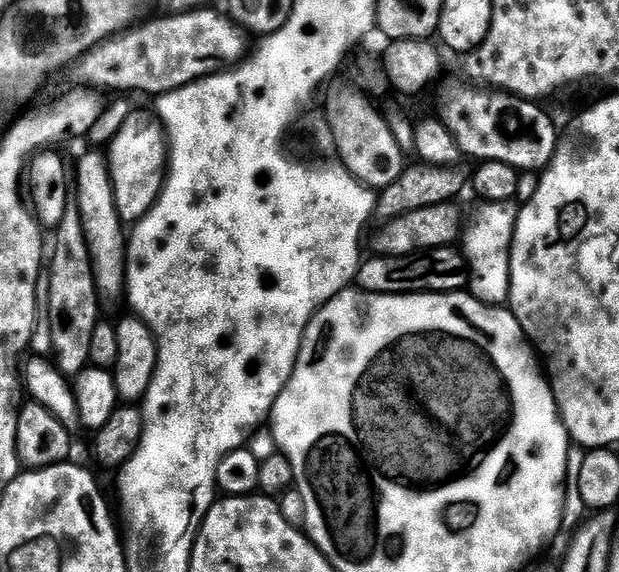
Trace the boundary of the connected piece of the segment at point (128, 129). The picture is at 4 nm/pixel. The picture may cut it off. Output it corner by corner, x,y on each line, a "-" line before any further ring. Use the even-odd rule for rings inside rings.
133,111
106,149
116,206
120,220
125,223
135,223
152,210
160,197
166,170
170,165
170,150
164,126
161,125
159,116
149,113

